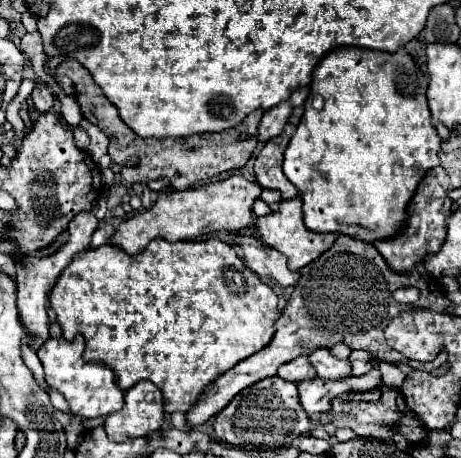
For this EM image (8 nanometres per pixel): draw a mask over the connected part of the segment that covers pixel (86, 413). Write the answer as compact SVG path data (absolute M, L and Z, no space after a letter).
M77 336L73 342L67 342L65 338L49 338L45 340L37 356L45 368L45 380L51 388L63 394L67 400L71 412L81 418L97 418L97 416L109 416L113 412L119 412L125 406L125 396L115 384L113 372L97 362L85 362L81 358L85 350L85 340Z

